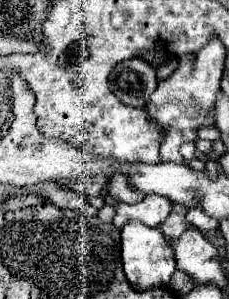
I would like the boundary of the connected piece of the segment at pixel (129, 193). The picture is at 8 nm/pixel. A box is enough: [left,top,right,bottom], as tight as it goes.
[108,173,146,203]

